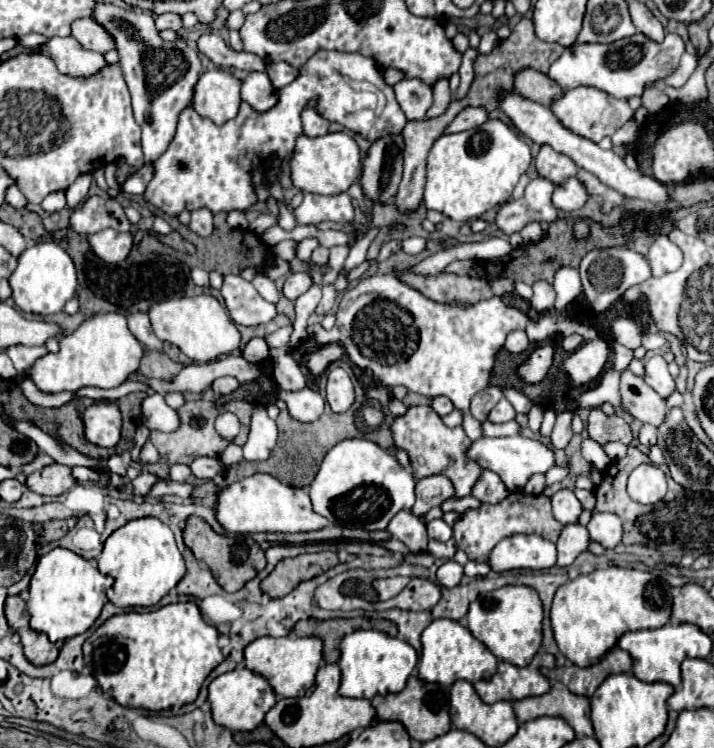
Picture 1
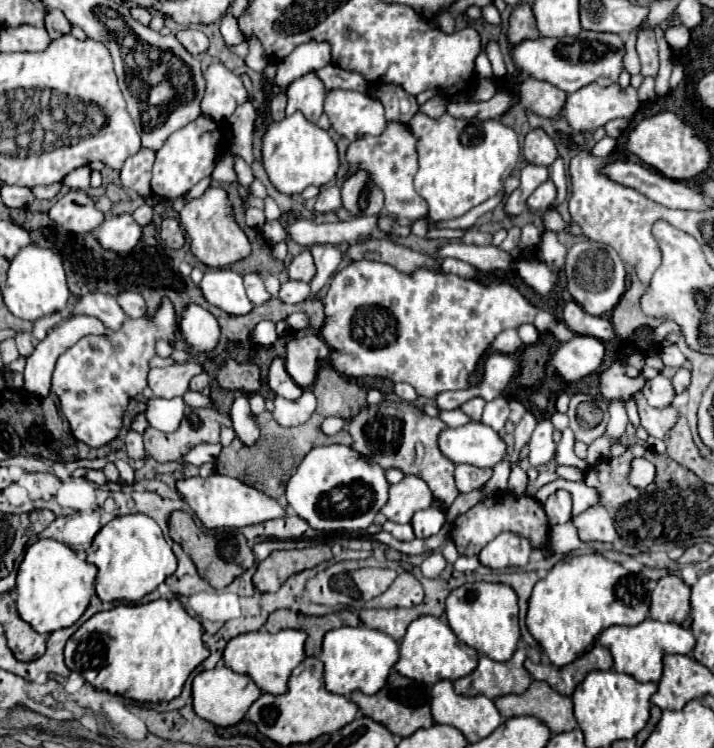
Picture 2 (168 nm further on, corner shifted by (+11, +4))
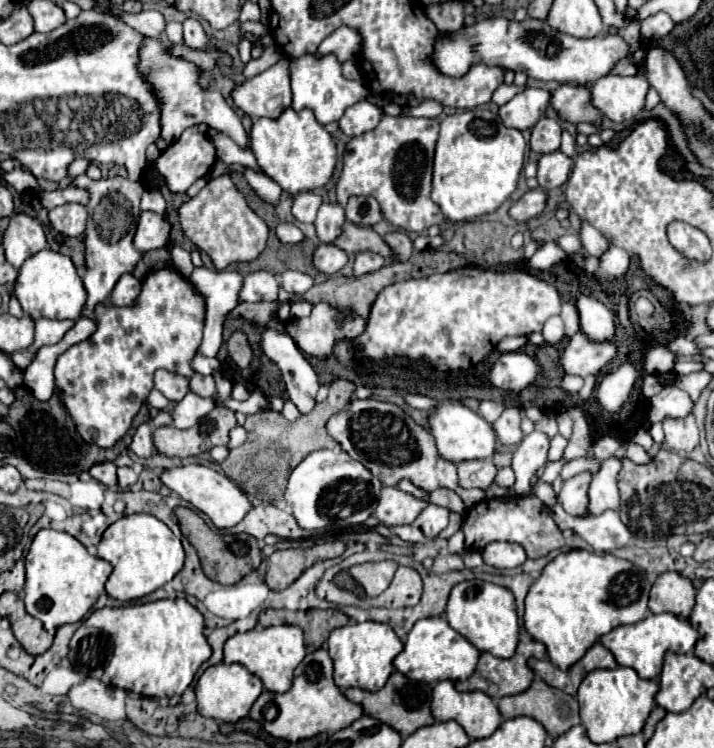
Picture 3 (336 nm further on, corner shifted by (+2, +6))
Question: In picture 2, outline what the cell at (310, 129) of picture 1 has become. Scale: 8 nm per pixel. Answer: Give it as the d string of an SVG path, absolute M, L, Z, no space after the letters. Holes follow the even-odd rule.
M309 72L309 74L301 76L299 80L291 82L285 90L285 94L287 94L285 114L291 116L293 112L301 110L309 122L317 124L319 116L323 114L323 102L327 98L327 92L329 90L317 78L317 74Z

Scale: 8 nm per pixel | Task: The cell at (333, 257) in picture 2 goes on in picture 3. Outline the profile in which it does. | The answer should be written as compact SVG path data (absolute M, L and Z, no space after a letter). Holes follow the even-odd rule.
M322 204L318 210L318 218L314 222L316 234L324 244L334 244L334 240L340 238L344 224L346 216L338 204Z

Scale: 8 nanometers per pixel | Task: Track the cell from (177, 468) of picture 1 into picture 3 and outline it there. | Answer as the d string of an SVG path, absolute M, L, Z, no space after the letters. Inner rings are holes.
M236 426L232 432L230 432L230 440L228 440L228 450L234 450L234 448L238 448L240 444L244 444L244 440L246 440L246 432L244 432L244 428L242 426Z

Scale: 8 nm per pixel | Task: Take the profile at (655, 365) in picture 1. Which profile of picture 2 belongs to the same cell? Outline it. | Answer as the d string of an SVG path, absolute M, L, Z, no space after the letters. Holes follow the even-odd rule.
M661 374L647 382L647 386L643 388L643 394L645 394L649 406L653 406L653 408L665 408L675 398L675 390L673 390L671 380Z

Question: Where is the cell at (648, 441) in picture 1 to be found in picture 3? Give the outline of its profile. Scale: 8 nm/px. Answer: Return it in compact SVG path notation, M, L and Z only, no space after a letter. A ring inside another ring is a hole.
M652 374L644 376L642 386L640 386L640 394L642 394L644 398L652 398L652 396L656 396L660 390L662 390L662 386L660 386L660 382L656 380L656 376L652 376Z

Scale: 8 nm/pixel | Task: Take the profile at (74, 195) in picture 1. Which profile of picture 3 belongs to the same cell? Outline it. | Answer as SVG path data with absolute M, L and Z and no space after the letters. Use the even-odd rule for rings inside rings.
M14 168L11 172L4 171L4 181L8 185L14 186L18 192L38 190L38 180L30 172L24 172L20 168Z

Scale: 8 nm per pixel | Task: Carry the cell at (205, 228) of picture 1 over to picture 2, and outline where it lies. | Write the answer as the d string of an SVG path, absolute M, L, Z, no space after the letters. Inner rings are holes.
M209 186L203 192L203 196L189 200L185 204L185 208L179 212L179 222L181 222L181 226L189 238L191 254L195 254L195 258L209 268L235 264L235 262L247 258L251 252L251 244L249 244L245 232L235 222L229 196L223 188Z

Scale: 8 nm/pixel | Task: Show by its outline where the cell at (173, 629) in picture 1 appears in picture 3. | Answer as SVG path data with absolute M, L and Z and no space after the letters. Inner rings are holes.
M184 598L94 610L72 636L70 652L78 652L78 640L86 648L90 632L106 636L106 664L98 668L98 680L138 696L170 698L182 694L194 680L196 670L212 656L204 636L204 616Z

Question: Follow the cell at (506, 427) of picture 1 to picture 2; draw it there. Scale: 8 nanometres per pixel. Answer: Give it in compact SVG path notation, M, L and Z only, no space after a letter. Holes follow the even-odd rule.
M439 410L439 418L451 428L457 428L457 426L463 426L463 424L471 422L471 418L465 416L461 410L449 410L449 412L447 410Z

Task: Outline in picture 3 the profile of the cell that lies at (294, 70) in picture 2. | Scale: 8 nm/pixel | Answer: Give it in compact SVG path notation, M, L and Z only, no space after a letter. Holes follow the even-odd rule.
M340 26L336 32L332 32L316 50L316 56L322 58L326 54L334 54L338 58L340 64L344 64L346 60L352 60L358 56L362 46L362 40L358 36L358 32L354 32L352 28Z

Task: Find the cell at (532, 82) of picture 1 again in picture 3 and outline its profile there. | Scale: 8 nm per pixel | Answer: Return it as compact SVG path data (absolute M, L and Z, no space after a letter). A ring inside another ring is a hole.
M560 84L550 98L550 106L562 120L572 124L590 122L600 124L600 112L590 104L590 90L584 86Z

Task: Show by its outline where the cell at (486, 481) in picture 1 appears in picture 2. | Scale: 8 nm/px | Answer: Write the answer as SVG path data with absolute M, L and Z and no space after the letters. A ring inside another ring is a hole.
M457 464L455 466L455 482L459 492L471 492L487 484L491 478L493 470L491 468L477 468L471 464Z

